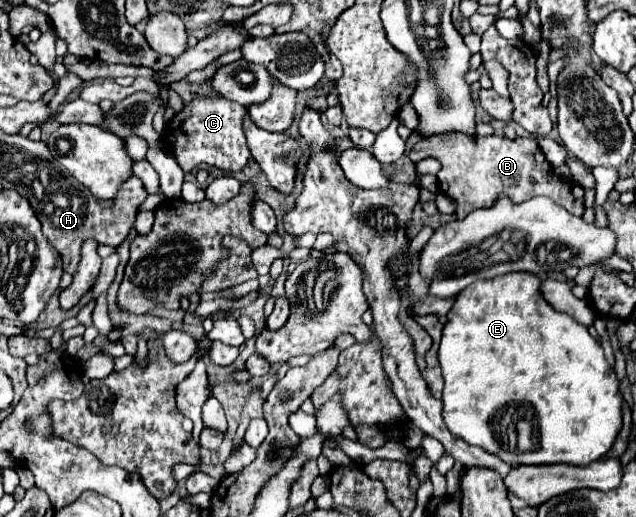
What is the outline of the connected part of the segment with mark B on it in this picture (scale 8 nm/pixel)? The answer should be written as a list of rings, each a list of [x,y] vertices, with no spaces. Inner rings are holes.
[[[443,135],[421,139],[409,153],[413,163],[419,163],[425,157],[433,157],[441,163],[437,173],[439,189],[449,199],[457,203],[455,217],[461,221],[475,209],[491,207],[497,201],[499,193],[507,193],[513,203],[523,203],[537,195],[547,195],[569,213],[581,217],[585,213],[585,191],[575,181],[563,181],[553,175],[553,169],[545,155],[541,153],[535,139],[507,139],[507,137],[477,137],[477,135]]]

